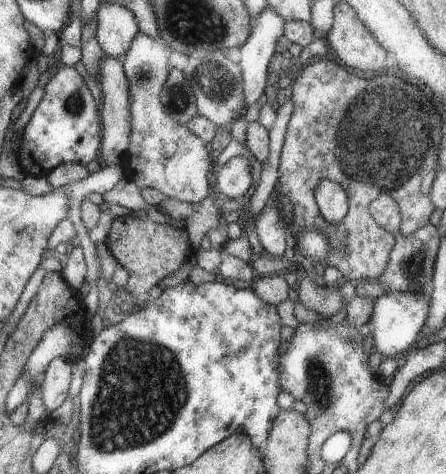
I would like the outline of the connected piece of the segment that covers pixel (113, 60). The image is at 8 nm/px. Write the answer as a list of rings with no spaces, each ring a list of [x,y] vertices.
[[[104,56],[104,59],[101,61],[101,66],[99,69],[99,75],[102,76],[99,81],[101,85],[102,95],[101,100],[101,115],[103,123],[103,147],[101,148],[101,155],[98,162],[102,165],[113,166],[114,164],[119,163],[120,157],[124,151],[128,151],[131,144],[131,135],[132,135],[132,124],[133,117],[131,112],[131,105],[133,100],[131,99],[131,91],[129,79],[125,70],[124,62],[121,59],[118,59],[114,56]]]

